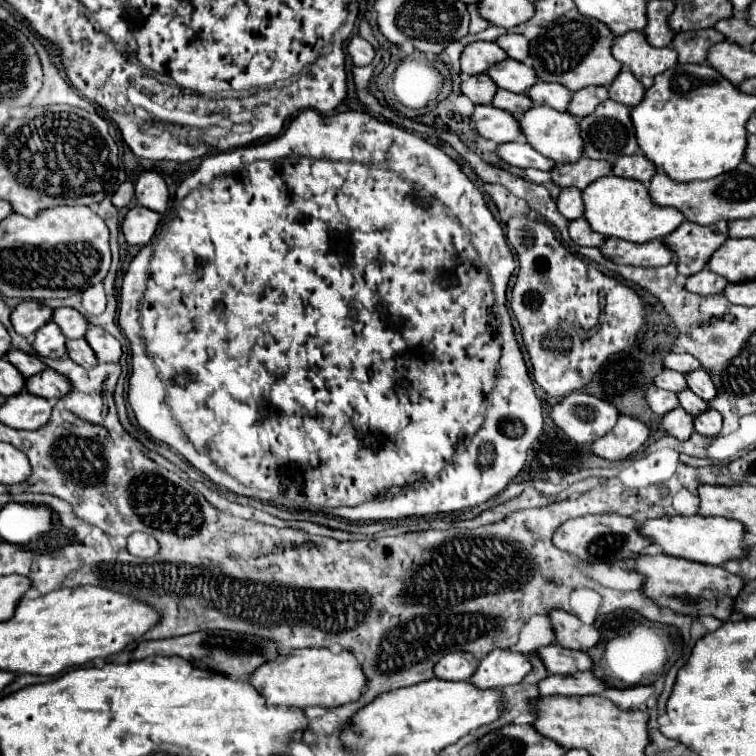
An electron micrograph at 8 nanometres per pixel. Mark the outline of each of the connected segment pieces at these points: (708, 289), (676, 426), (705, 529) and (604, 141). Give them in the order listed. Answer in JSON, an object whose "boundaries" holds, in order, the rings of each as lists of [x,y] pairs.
{"boundaries":[[[[702,269],[700,273],[690,275],[686,279],[686,289],[694,291],[696,295],[716,295],[716,293],[722,293],[726,289],[726,285],[728,285],[728,281],[722,279],[720,275],[712,273],[710,269]]],[[[676,407],[672,411],[668,411],[664,417],[662,417],[662,427],[676,439],[680,441],[686,441],[690,439],[692,431],[694,431],[694,419],[682,409],[682,407]]],[[[662,515],[656,519],[644,519],[638,525],[642,537],[660,545],[666,555],[690,559],[704,565],[722,565],[724,561],[738,561],[744,555],[742,535],[744,527],[738,521],[726,517],[702,517],[702,515]]],[[[608,99],[606,103],[600,103],[592,115],[582,117],[580,131],[584,139],[584,155],[590,159],[606,159],[614,163],[618,157],[634,155],[640,149],[634,139],[634,125],[630,123],[630,109],[626,109],[622,103],[616,103],[612,99]]]]}

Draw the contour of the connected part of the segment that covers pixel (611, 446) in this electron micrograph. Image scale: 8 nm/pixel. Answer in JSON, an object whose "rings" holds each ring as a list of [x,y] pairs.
{"rings":[[[620,415],[614,429],[602,439],[596,439],[592,443],[592,451],[598,457],[610,461],[622,461],[628,459],[632,453],[636,453],[646,443],[648,435],[650,435],[648,427],[638,417]]]}

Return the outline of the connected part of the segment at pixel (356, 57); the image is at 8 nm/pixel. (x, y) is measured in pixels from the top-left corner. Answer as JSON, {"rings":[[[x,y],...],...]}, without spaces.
{"rings":[[[354,35],[354,37],[350,39],[350,43],[348,43],[348,53],[350,53],[352,63],[354,63],[356,67],[368,65],[368,63],[372,63],[372,59],[374,59],[374,47],[372,47],[366,39],[362,39],[360,35]]]}

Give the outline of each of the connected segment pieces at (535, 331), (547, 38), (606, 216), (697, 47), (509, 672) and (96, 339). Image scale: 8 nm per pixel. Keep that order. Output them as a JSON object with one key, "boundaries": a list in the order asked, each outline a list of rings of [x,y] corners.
{"boundaries":[[[[514,215],[506,223],[506,237],[520,261],[510,307],[520,323],[524,345],[534,367],[534,379],[550,397],[564,397],[572,391],[580,391],[594,379],[596,371],[610,355],[634,345],[638,331],[646,325],[646,301],[626,283],[604,275],[582,257],[570,253],[544,221],[532,221],[528,215]]],[[[578,15],[576,19],[560,17],[542,27],[538,39],[530,43],[530,59],[538,79],[562,83],[570,91],[584,89],[588,85],[610,85],[622,71],[622,65],[614,61],[612,43],[616,35],[598,19]]],[[[608,175],[590,183],[590,187],[582,191],[582,199],[586,207],[584,217],[588,219],[590,227],[608,237],[620,237],[620,239],[644,243],[670,235],[684,221],[684,215],[678,209],[658,207],[650,199],[650,191],[642,181],[624,179],[618,175]]],[[[710,27],[710,29],[700,29],[700,31],[676,33],[672,45],[678,51],[680,63],[704,63],[708,49],[724,39],[726,37],[720,31]]],[[[494,649],[480,661],[476,673],[470,677],[470,683],[482,691],[516,685],[530,669],[532,665],[524,653]]],[[[90,327],[90,331],[86,333],[86,341],[94,349],[98,361],[116,363],[120,359],[120,355],[122,355],[118,339],[112,337],[108,331],[104,331],[100,327]]]]}

